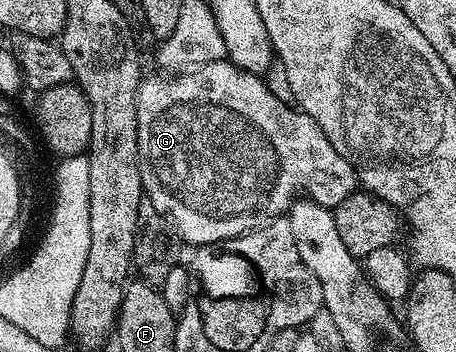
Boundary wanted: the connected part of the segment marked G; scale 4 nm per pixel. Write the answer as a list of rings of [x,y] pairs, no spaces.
[[[223,60],[195,66],[185,72],[175,73],[173,76],[162,77],[166,78],[146,76],[138,83],[136,124],[138,125],[140,180],[142,181],[143,195],[150,198],[160,213],[170,219],[183,243],[191,242],[191,247],[197,248],[247,234],[250,230],[257,230],[258,227],[265,226],[275,218],[283,217],[301,194],[311,198],[316,204],[333,208],[344,201],[349,194],[355,193],[359,189],[358,174],[348,159],[340,152],[336,152],[336,148],[332,148],[332,144],[328,140],[328,136],[324,136],[320,124],[297,108],[289,110],[290,106],[285,101],[278,99],[259,75],[250,74],[234,65],[233,62]]]

